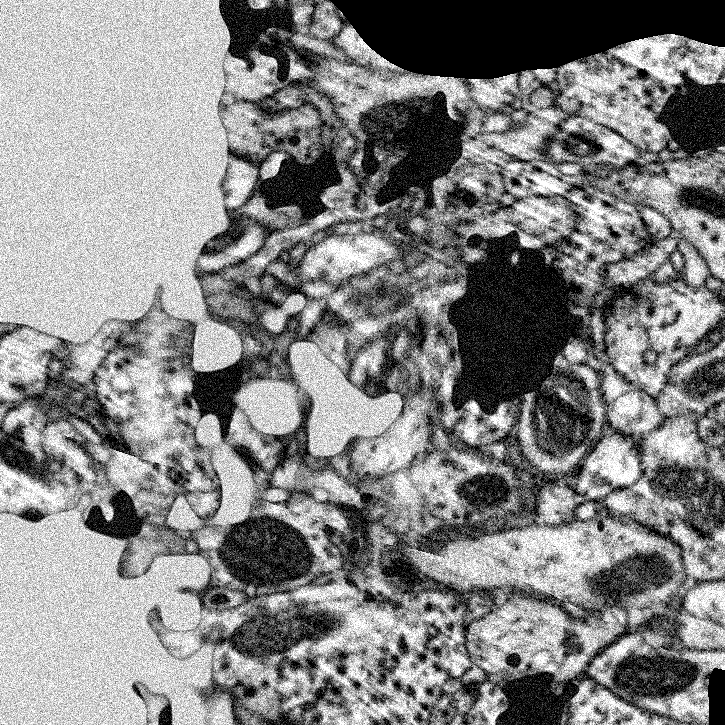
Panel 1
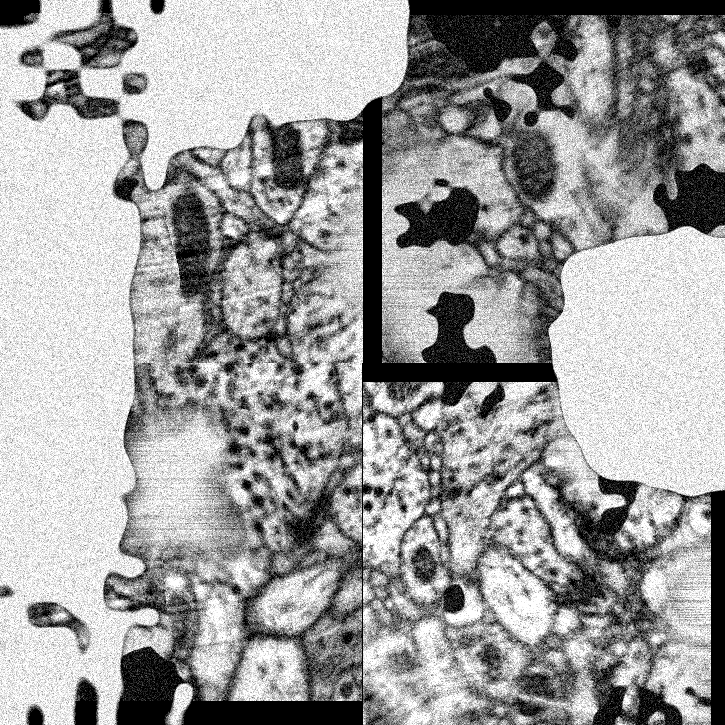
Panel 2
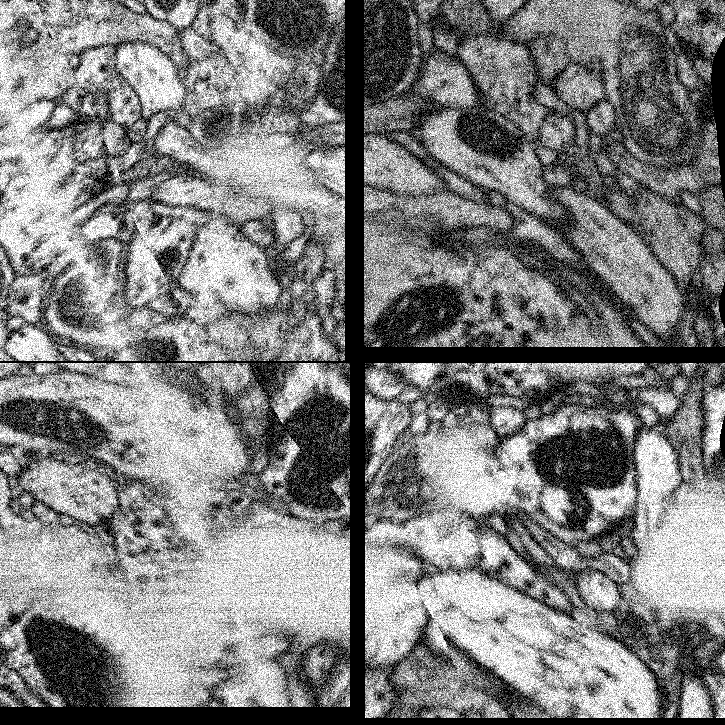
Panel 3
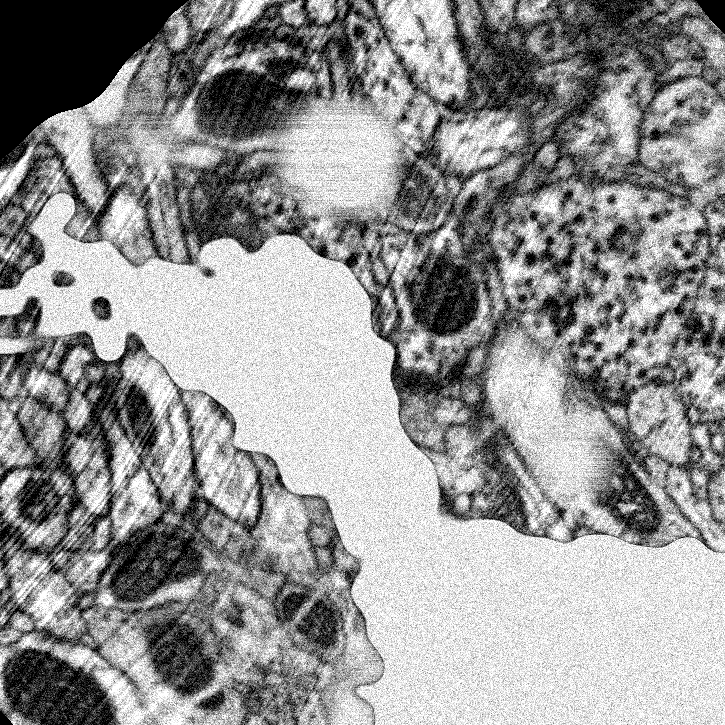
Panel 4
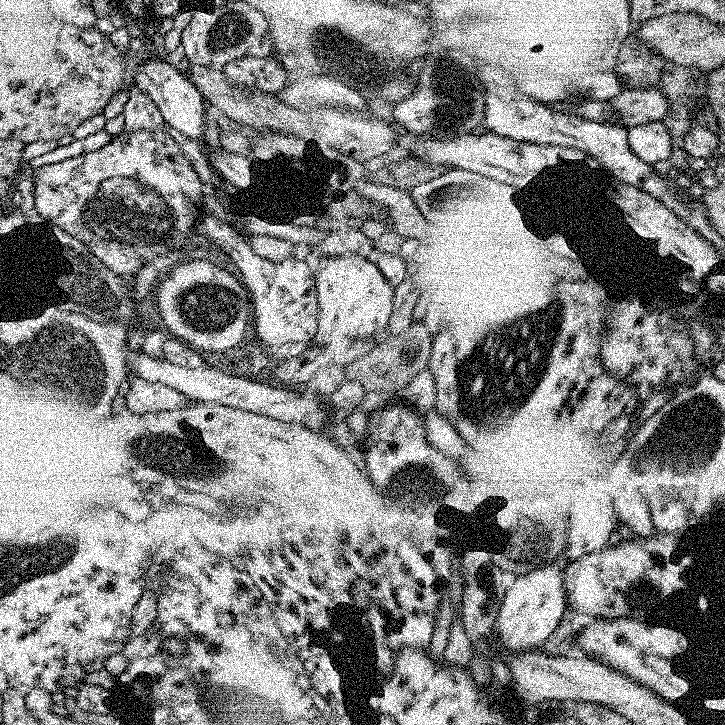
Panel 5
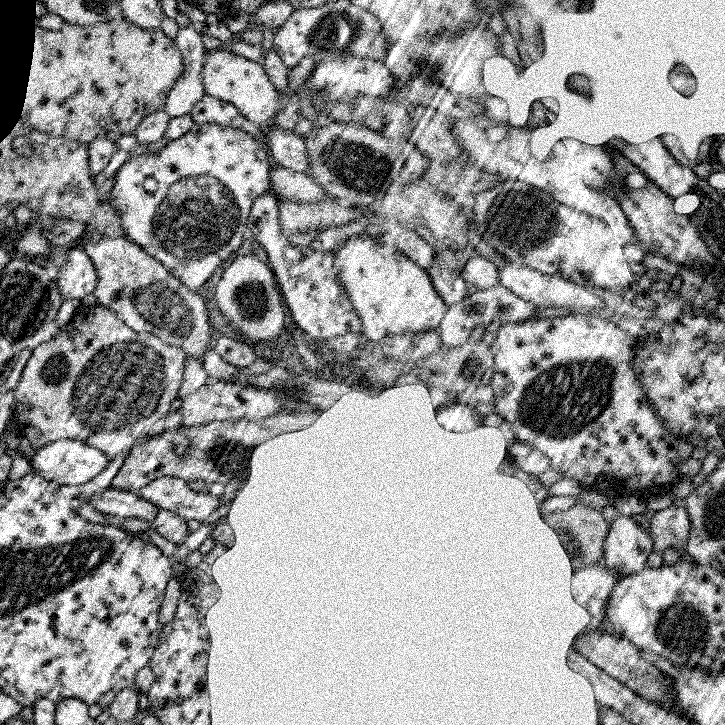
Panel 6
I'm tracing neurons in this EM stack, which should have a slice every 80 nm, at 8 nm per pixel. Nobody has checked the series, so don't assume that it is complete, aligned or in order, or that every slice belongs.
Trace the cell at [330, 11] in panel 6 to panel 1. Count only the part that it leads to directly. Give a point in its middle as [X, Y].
[584, 141]

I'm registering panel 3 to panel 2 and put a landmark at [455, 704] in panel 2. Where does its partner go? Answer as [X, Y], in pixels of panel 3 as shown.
[264, 72]

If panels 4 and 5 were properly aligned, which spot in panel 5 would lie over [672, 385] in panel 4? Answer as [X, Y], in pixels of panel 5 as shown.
[223, 556]

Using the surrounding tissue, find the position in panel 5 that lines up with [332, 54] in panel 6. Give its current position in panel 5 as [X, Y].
[230, 52]

